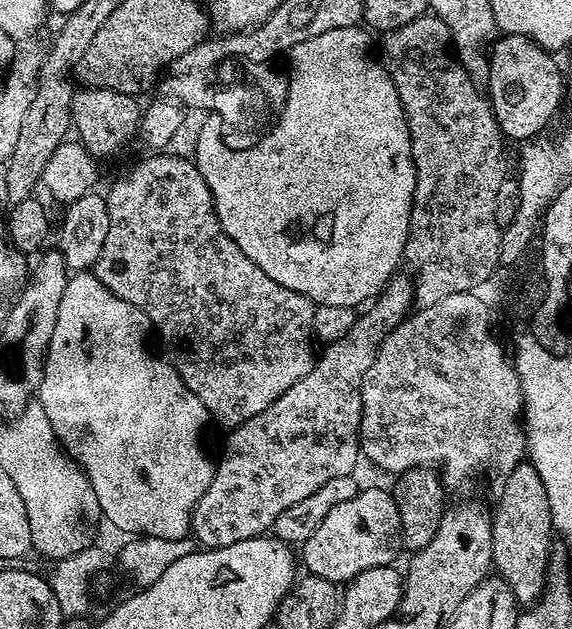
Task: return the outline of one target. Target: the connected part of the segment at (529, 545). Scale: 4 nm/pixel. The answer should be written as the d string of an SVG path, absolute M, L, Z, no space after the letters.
M523 462L505 473L498 505L492 508L492 568L512 590L519 605L529 606L542 595L546 587L548 561L552 551L550 536L554 519L544 494L544 482L529 462Z

